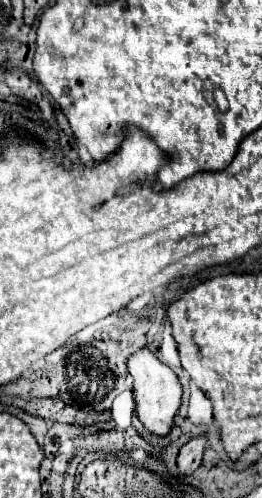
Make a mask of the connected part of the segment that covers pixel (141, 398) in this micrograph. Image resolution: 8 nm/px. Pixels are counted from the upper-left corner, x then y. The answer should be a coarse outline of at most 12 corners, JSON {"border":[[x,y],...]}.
{"border":[[149,348],[127,360],[137,416],[167,436],[181,384]]}

